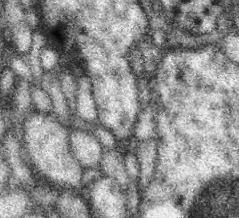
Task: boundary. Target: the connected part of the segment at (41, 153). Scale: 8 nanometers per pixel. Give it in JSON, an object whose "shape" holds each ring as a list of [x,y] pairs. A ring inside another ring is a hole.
{"shape":[[[31,112],[24,120],[22,150],[30,168],[38,178],[52,186],[82,190],[81,177],[83,168],[69,148],[69,130],[57,123],[53,115]]]}

